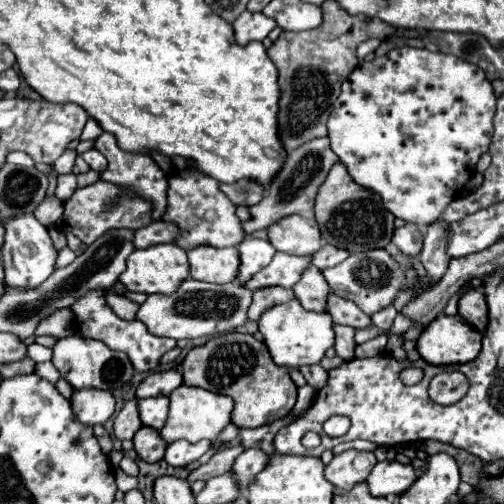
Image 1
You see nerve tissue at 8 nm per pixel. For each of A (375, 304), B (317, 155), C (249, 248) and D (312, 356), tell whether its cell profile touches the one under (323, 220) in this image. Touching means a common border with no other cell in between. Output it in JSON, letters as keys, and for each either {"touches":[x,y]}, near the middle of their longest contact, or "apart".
{"A":{"touches":[370,250]},"B":{"touches":[323,181]},"C":"apart","D":"apart"}

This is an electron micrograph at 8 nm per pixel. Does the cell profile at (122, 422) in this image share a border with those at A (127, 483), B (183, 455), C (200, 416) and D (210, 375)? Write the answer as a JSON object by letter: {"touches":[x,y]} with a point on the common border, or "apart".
{"A":"apart","B":"apart","C":"apart","D":"apart"}

